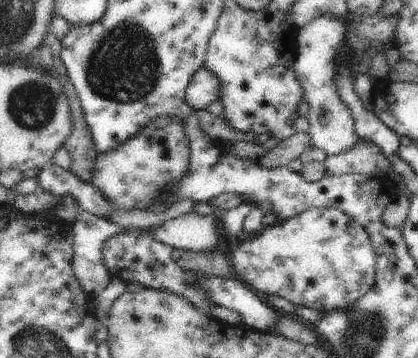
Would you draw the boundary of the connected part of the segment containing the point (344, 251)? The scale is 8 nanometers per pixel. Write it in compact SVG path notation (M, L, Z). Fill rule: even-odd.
M337 207L330 208L309 208L303 213L296 215L295 217L286 219L285 221L269 220L265 224L265 229L259 234L255 234L252 238L245 238L237 248L235 248L231 255L231 267L235 271L235 275L241 283L251 288L257 296L263 299L268 299L268 296L275 295L275 297L283 297L287 299L295 306L303 305L305 307L311 307L311 309L317 309L319 312L335 311L335 310L347 310L357 300L360 300L367 292L373 287L376 274L376 259L377 254L373 249L369 234L364 227L361 227L360 223L357 223L356 219L353 219L349 214L341 211Z

